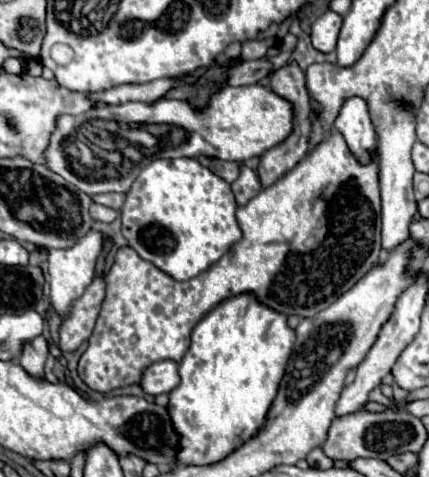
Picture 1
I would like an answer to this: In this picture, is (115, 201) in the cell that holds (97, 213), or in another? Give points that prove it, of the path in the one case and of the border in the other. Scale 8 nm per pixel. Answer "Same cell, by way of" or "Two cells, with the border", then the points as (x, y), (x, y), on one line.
Two cells, with the border (92, 202), (98, 203), (99, 205), (104, 205), (105, 207), (110, 207), (111, 209), (115, 209), (115, 211), (120, 211)

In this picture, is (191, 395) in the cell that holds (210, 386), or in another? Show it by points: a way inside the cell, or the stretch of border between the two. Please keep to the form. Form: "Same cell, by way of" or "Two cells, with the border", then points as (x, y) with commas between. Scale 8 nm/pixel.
Same cell, by way of (200, 390)

